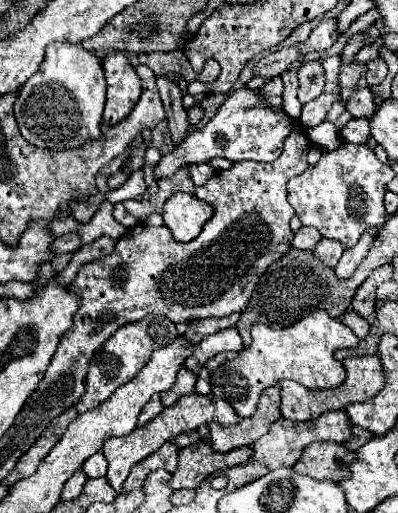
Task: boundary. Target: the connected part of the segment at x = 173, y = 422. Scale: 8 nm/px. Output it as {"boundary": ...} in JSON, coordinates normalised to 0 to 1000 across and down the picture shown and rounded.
{"boundary":[[[475,766],[465,774],[455,774],[435,793],[420,793],[410,797],[384,821],[374,821],[369,828],[359,832],[344,832],[339,840],[329,840],[324,848],[314,852],[279,852],[264,860],[259,867],[259,887],[274,903],[274,914],[269,914],[269,934],[274,934],[274,945],[304,961],[304,942],[314,938],[314,930],[324,926],[324,914],[349,903],[354,895],[364,895],[369,887],[379,887],[384,879],[394,879],[410,864],[420,864],[425,856],[445,852],[450,844],[465,844],[465,840],[480,840],[480,836],[495,836],[500,828],[515,828],[525,821],[550,821],[560,828],[590,828],[601,821],[595,805],[585,805],[585,793],[570,786],[570,782],[555,782],[555,778],[540,778],[535,770],[500,770],[500,766]]]}

